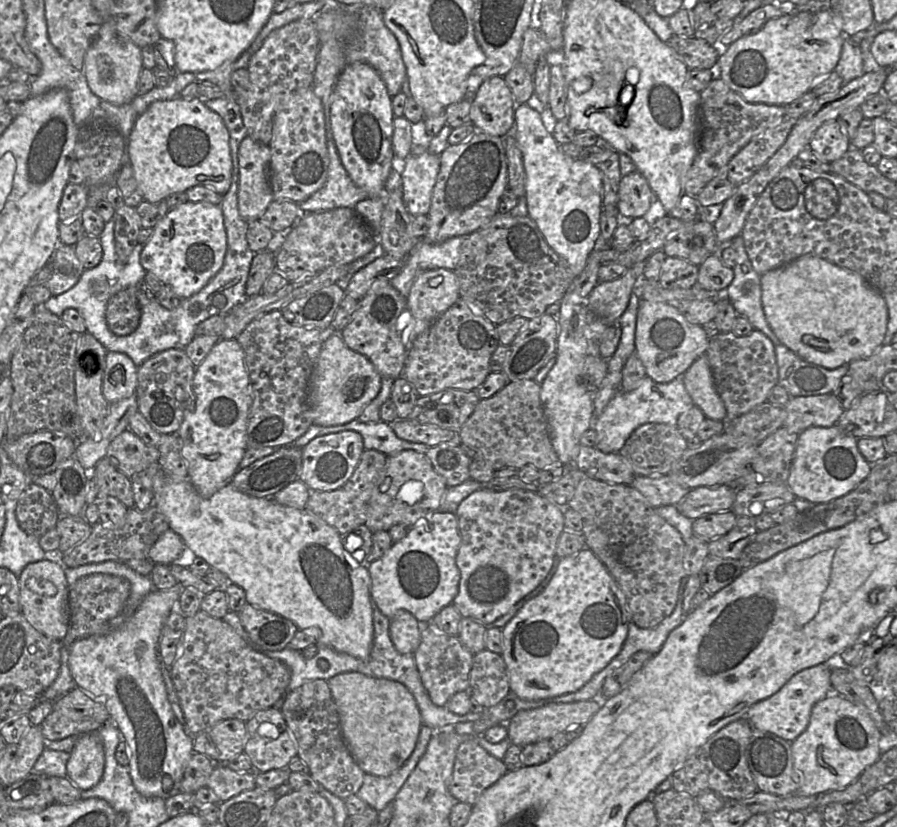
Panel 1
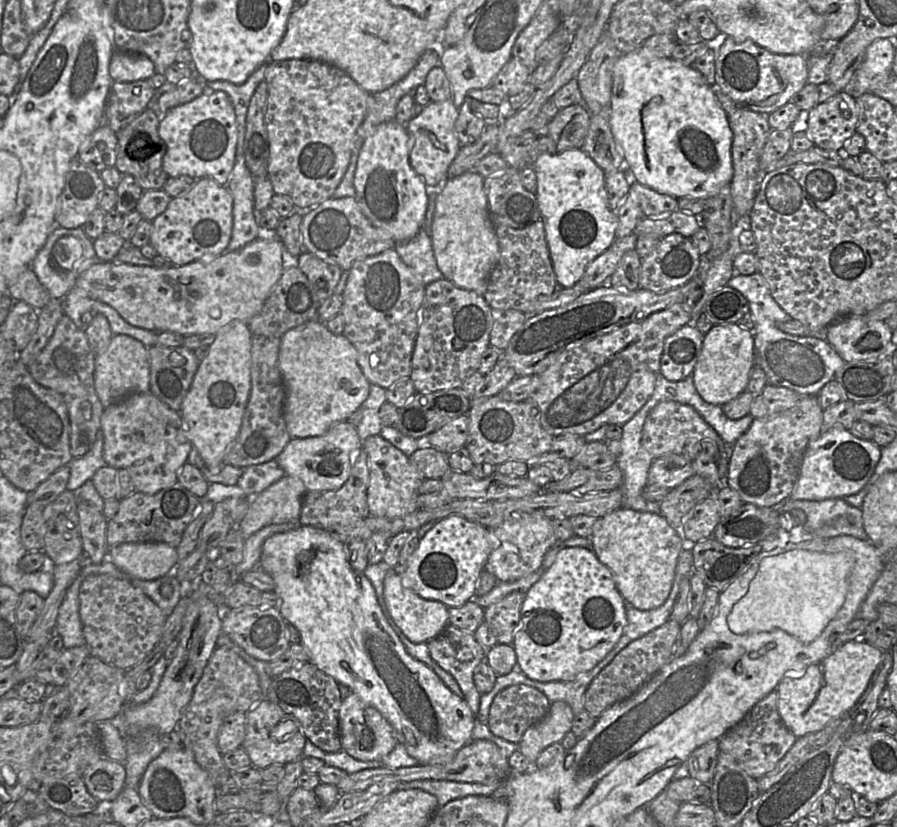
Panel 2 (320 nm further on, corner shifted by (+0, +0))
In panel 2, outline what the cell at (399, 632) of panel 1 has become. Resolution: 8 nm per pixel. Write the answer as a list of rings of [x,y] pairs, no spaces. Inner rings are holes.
[[[401,567],[388,570],[384,580],[384,600],[394,622],[413,643],[428,643],[449,625],[449,608],[439,601],[423,599],[405,586]]]

